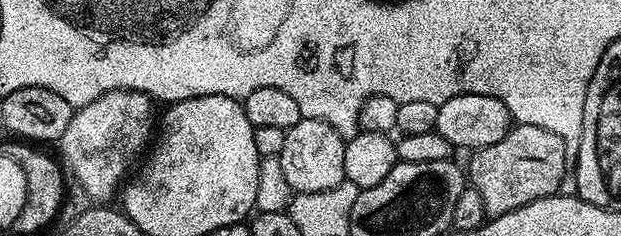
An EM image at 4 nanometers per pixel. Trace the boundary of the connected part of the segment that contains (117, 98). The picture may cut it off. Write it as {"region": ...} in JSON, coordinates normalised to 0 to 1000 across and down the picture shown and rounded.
{"region":[[[188,373],[169,390],[166,407],[148,432],[130,445],[118,479],[97,589],[101,661],[98,674],[111,725],[113,712],[119,725],[127,788],[138,809],[145,856],[158,873],[171,873],[182,852],[177,847],[182,831],[185,843],[192,826],[211,725],[209,691],[216,674],[221,682],[230,657],[229,623],[235,606],[237,614],[243,606],[245,564],[251,542],[248,441],[250,428],[237,407],[233,386],[214,390],[205,373]]]}

